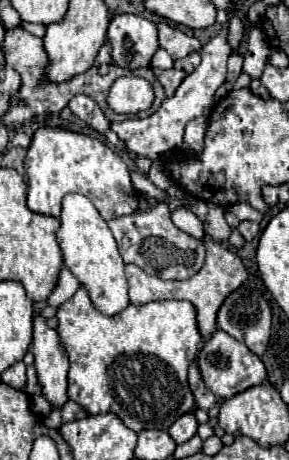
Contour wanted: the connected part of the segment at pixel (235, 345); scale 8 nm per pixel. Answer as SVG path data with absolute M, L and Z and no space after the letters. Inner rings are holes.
M218 330L212 334L212 338L206 340L204 348L198 352L198 368L202 372L202 378L206 386L218 396L218 398L230 398L238 392L244 392L252 386L258 386L266 380L266 366L262 360L250 352L250 348L238 340L234 340L224 330Z

